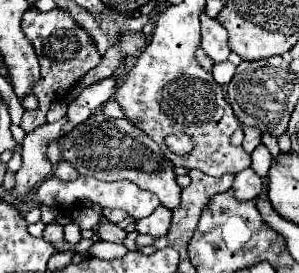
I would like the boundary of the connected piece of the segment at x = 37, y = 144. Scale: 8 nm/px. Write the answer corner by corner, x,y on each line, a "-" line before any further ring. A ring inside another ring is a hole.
66,116
54,124
42,124
26,134
22,142
22,168
16,172
16,198
22,198
52,174
52,164
48,160
46,148
50,142
60,142
64,138
64,124

